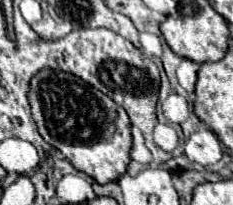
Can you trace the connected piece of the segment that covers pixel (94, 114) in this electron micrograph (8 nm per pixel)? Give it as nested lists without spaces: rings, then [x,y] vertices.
[[[43,69],[43,73],[31,79],[29,101],[41,137],[59,149],[77,171],[93,177],[101,185],[117,181],[127,171],[133,149],[131,121],[125,109],[103,97],[99,89],[91,89],[79,77],[71,77],[71,73]]]

